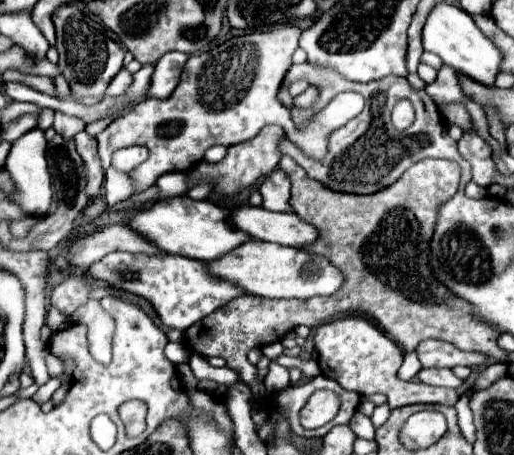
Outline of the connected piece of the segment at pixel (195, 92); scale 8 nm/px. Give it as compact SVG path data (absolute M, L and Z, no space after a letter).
M285 21L274 31L232 37L232 39L216 45L214 49L206 51L206 53L188 57L186 67L182 71L182 79L180 79L178 87L174 89L174 93L168 99L152 99L152 97L148 97L148 99L136 103L130 111L122 113L118 119L114 119L96 137L98 139L98 153L100 153L100 159L102 159L102 167L108 169L110 157L112 157L112 153L116 149L130 147L130 145L146 145L148 151L150 151L150 157L148 157L146 163L142 163L138 169L134 169L132 175L142 185L142 189L148 189L164 173L172 173L172 171L182 171L184 173L184 171L194 169L204 159L204 151L210 149L212 145L226 145L228 147L228 145L236 145L236 143L248 141L254 135L258 135L258 131L264 125L272 125L272 123L278 123L280 127L284 127L286 137L298 145L308 157L322 159L326 155L326 137L328 137L328 133L338 129L338 127L342 127L342 125L346 125L356 115L360 115L362 107L364 107L364 97L360 93L338 93L312 119L312 123L308 123L306 127L302 127L298 131L290 114L290 109L282 107L278 103L278 99L276 99L276 93L282 87L282 77L286 75L286 71L292 65L292 53L298 49L298 37L300 37L300 29L298 29L297 21L292 23Z

